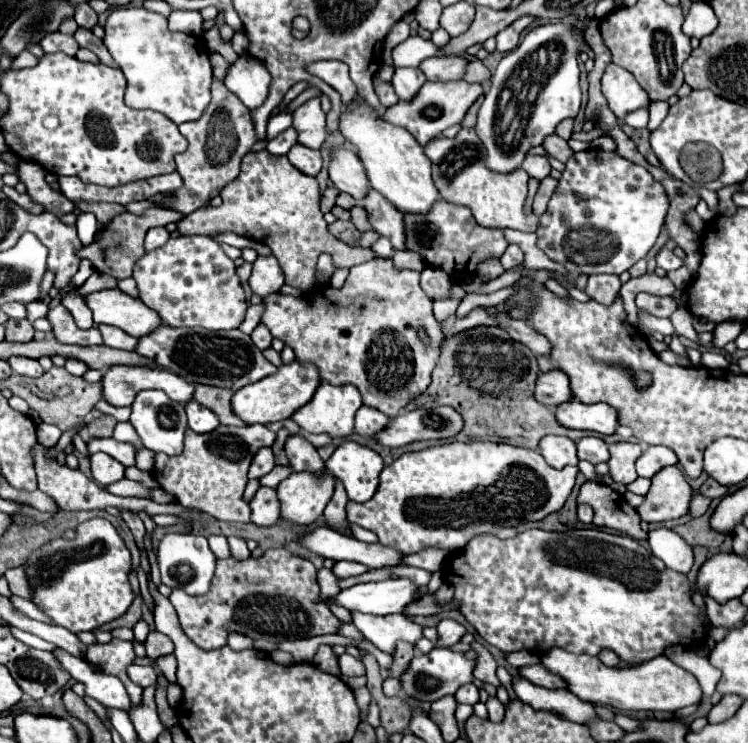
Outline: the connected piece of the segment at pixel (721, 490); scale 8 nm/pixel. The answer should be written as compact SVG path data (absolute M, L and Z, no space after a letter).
M708 477L706 481L704 481L704 485L698 489L698 493L702 493L702 495L706 495L706 497L710 497L710 499L716 499L716 497L724 497L726 495L726 487L724 485L720 485L720 483L716 483L712 477Z

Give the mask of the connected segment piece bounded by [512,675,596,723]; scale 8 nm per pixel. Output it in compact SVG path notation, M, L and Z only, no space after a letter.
M520 675L512 679L512 689L520 701L528 703L536 711L550 711L574 723L586 723L588 719L596 717L594 705L576 699L576 695L572 695L568 689L566 691L542 689Z

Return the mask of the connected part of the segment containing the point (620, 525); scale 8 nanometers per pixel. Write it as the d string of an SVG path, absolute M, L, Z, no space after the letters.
M586 481L580 489L578 503L588 503L594 507L594 525L616 529L638 541L647 540L648 533L642 531L636 511L620 493L612 491L608 485Z

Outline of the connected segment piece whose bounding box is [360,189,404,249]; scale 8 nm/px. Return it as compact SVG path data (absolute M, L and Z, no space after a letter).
M368 189L366 197L360 201L360 207L366 209L368 221L374 231L388 237L394 245L394 249L404 249L404 221L402 213L388 203L378 191Z

